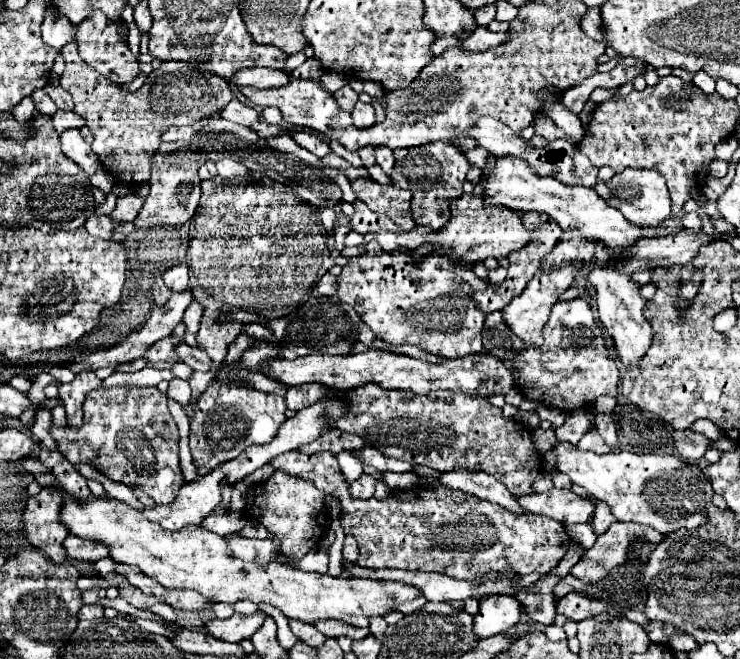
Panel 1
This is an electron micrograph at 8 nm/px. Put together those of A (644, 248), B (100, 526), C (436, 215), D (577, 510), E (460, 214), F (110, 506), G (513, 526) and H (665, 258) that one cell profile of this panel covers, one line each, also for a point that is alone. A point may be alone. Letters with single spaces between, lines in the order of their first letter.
A H
B F
C
D
E
G

